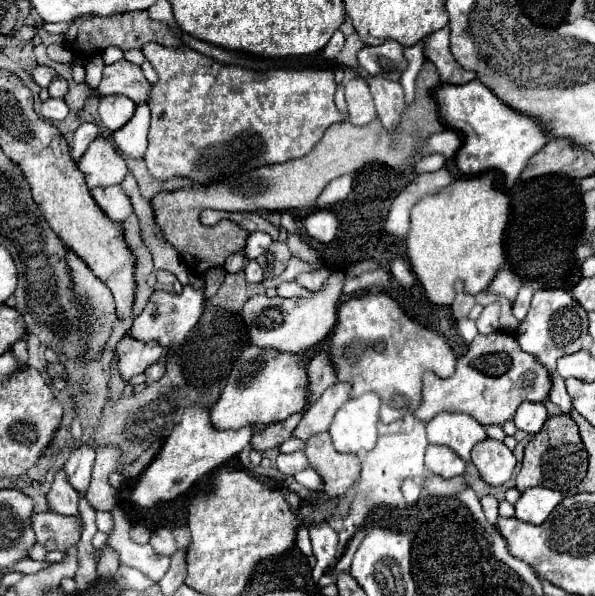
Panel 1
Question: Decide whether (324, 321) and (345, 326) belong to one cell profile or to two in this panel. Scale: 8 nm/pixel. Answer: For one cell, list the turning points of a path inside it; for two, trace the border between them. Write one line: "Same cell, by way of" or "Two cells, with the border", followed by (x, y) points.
Two cells, with the border (321, 346), (321, 343), (324, 343), (328, 339), (328, 336), (332, 333), (332, 330), (336, 325), (338, 306)

